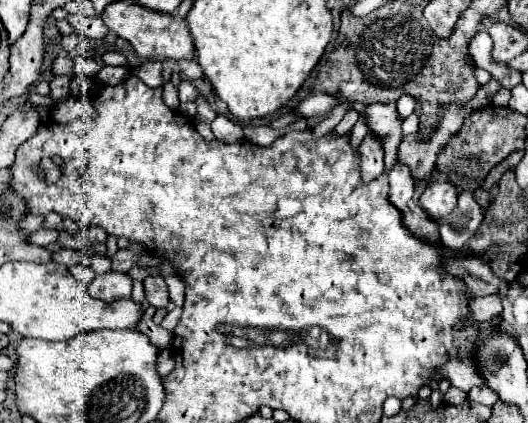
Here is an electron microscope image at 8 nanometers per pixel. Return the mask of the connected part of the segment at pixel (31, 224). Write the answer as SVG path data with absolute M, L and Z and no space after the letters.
M26 215L26 217L18 223L18 227L24 229L24 231L28 231L28 233L32 233L32 231L42 229L42 221L44 221L44 217L38 217L38 215Z

